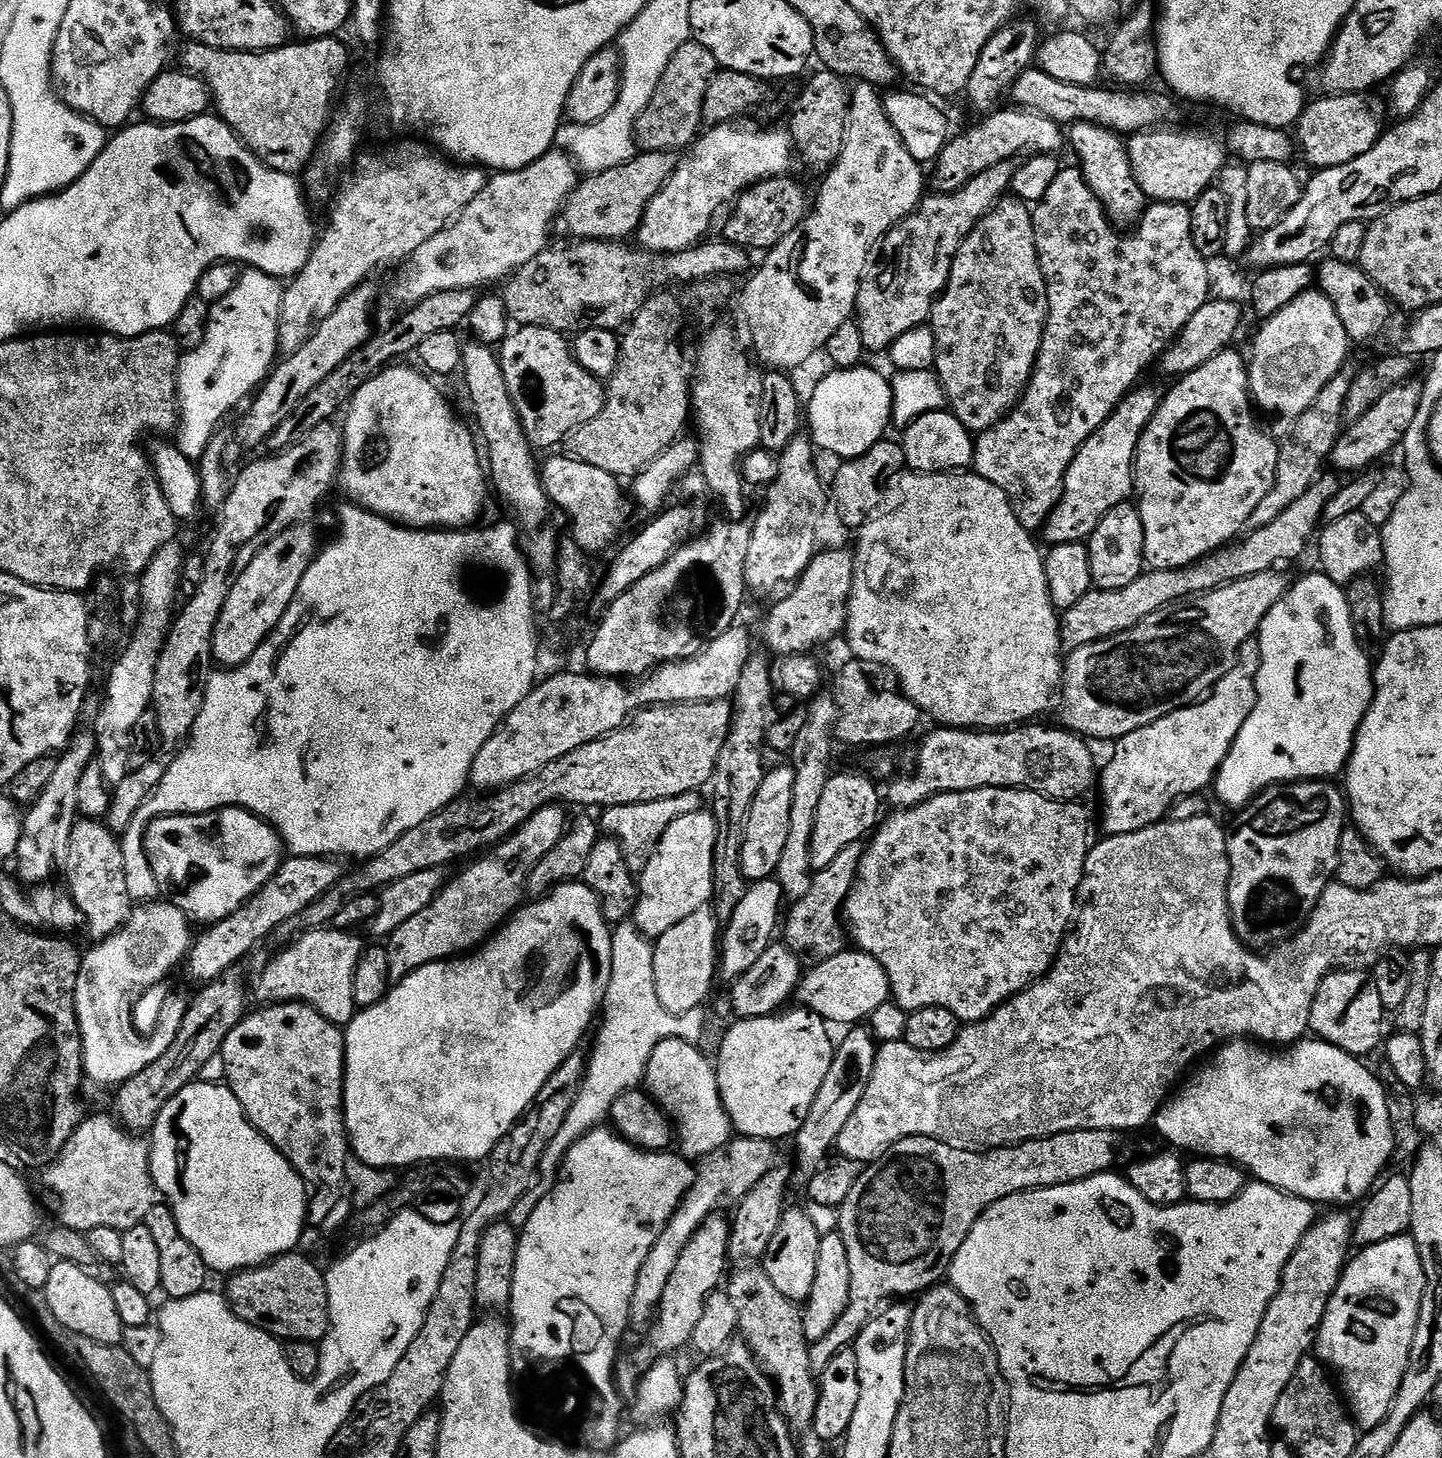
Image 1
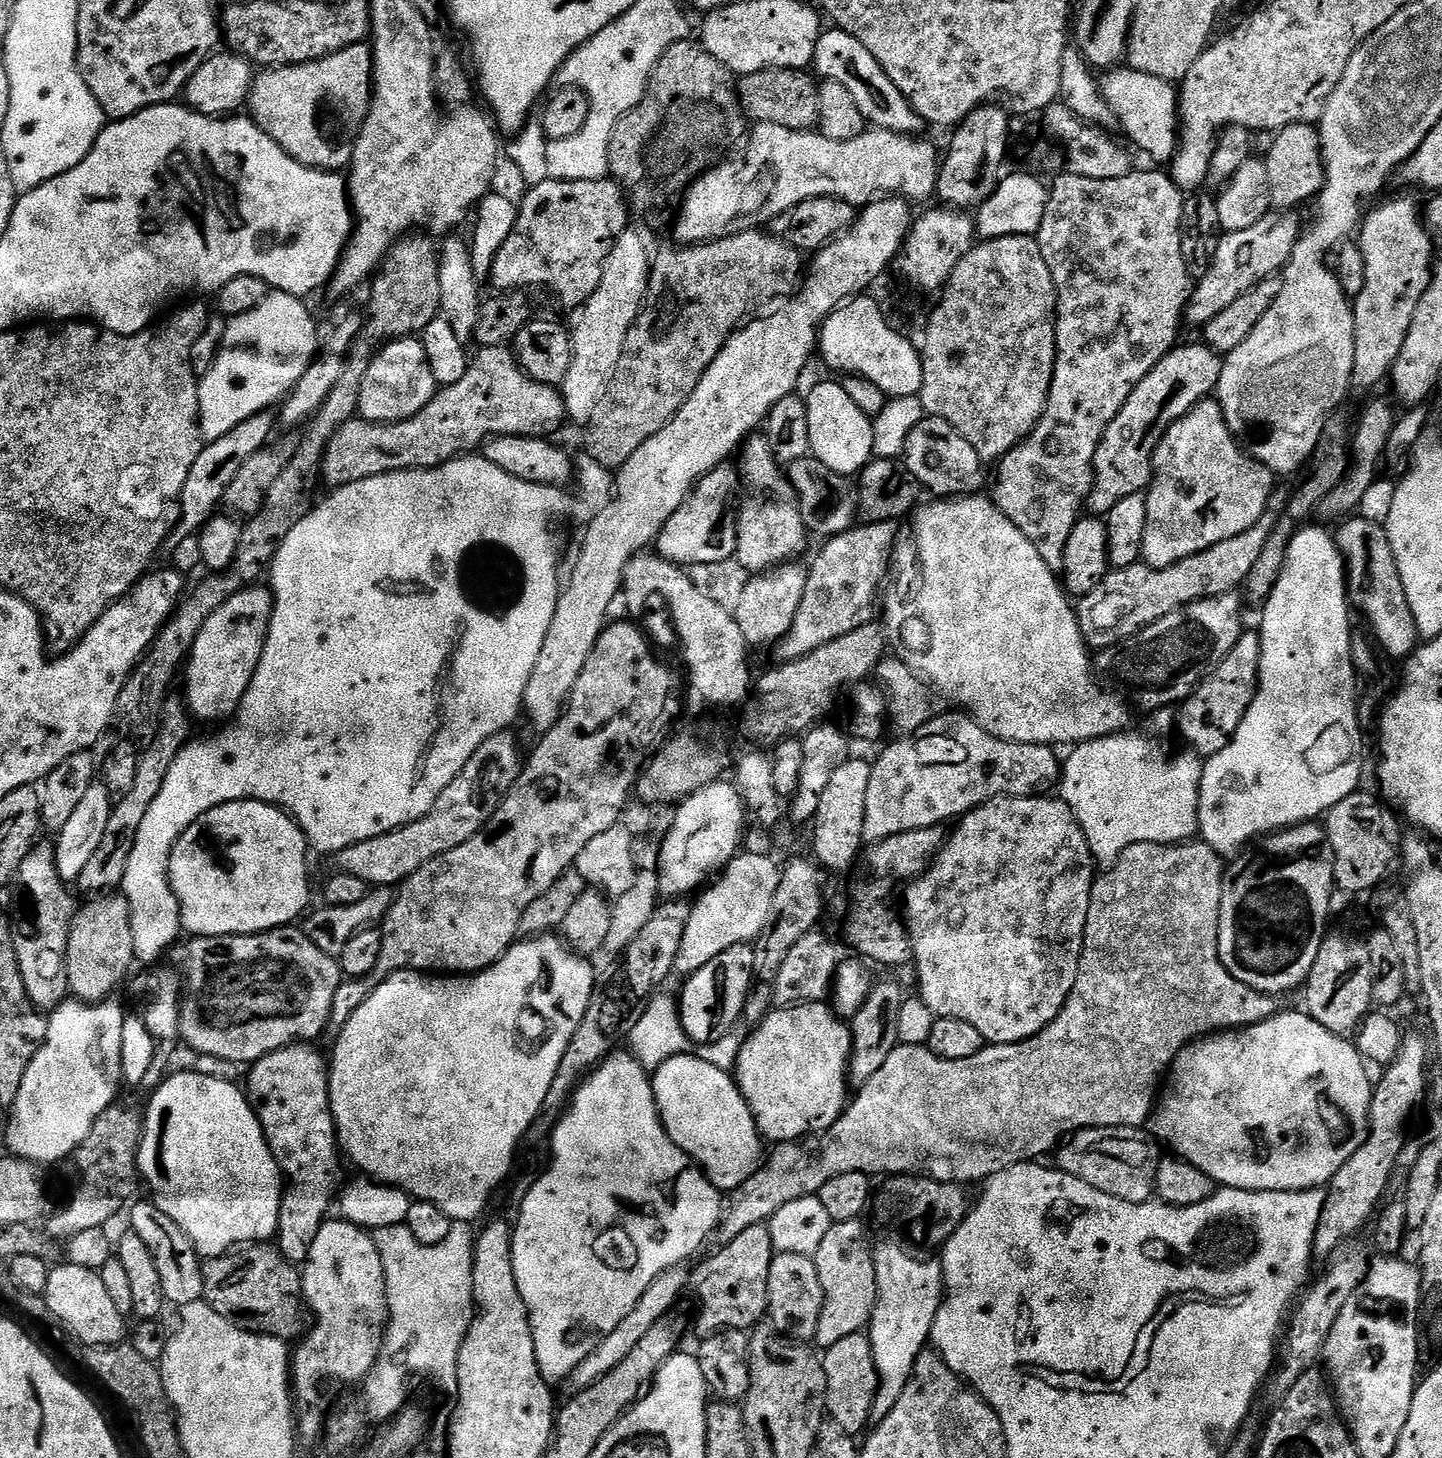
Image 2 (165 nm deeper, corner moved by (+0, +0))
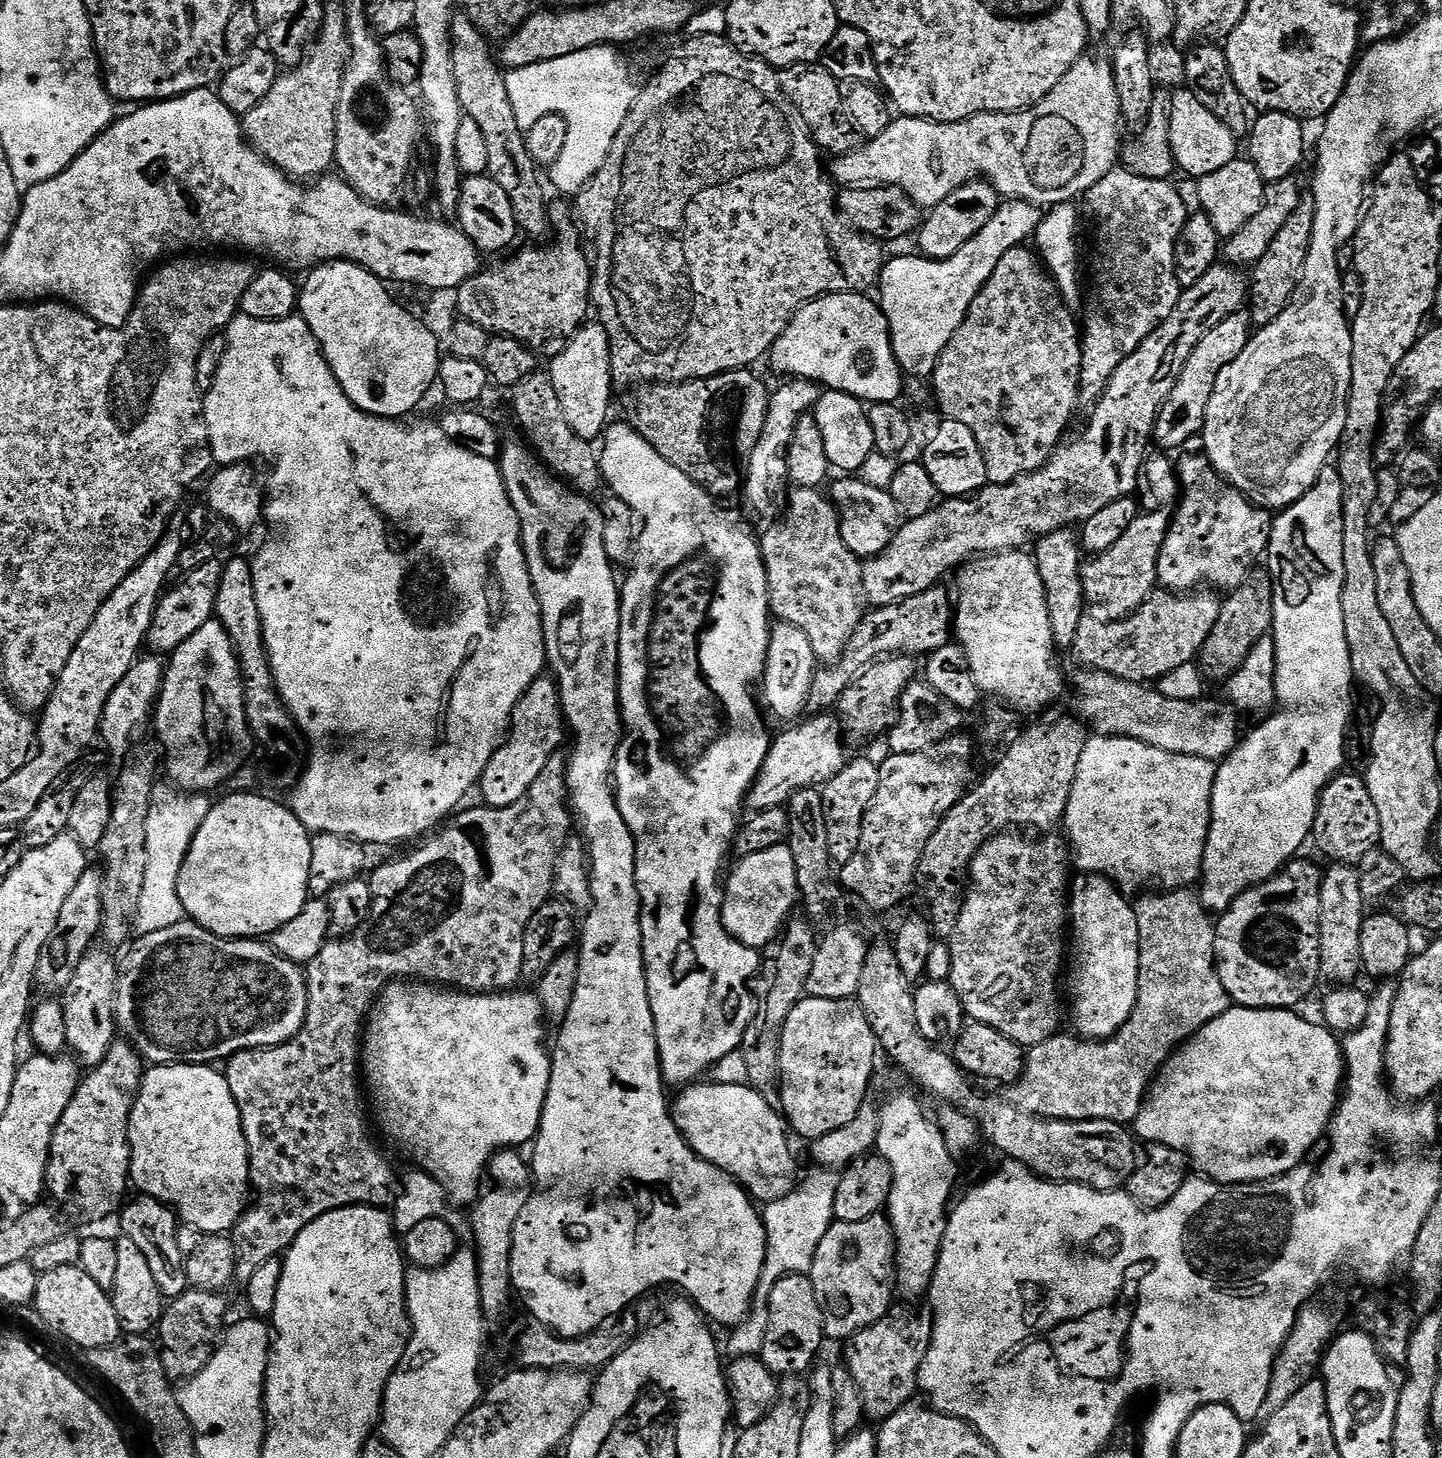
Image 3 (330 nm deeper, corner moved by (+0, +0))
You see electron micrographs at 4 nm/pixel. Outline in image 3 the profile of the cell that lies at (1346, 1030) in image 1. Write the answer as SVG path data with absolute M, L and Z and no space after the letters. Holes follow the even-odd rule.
M1335 862L1329 863L1322 872L1322 879L1320 881L1320 975L1326 981L1329 980L1329 985L1332 986L1348 986L1353 983L1352 980L1356 975L1361 975L1362 969L1360 966L1360 939L1362 938L1362 922L1366 915L1366 901L1363 898L1362 890L1360 889L1360 875L1355 867L1351 864L1338 864Z

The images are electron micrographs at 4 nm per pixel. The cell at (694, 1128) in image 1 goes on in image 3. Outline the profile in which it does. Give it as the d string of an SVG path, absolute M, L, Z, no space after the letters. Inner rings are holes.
M693 1082L683 1089L680 1097L675 1097L671 1105L672 1121L684 1135L684 1140L706 1162L718 1166L727 1176L732 1176L741 1188L756 1202L769 1202L790 1194L798 1184L796 1160L788 1145L789 1133L786 1121L777 1109L770 1107L766 1098L747 1084L726 1086L715 1082Z

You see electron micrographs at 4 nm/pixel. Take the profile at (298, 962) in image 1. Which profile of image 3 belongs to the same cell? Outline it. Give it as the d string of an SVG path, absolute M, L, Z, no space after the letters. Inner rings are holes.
M185 918L174 926L166 926L166 930L140 936L128 950L128 957L122 960L116 977L116 1027L149 1065L212 1066L217 1063L215 1060L224 1062L240 1052L290 1042L306 1022L305 969L287 960L263 939L216 936Z

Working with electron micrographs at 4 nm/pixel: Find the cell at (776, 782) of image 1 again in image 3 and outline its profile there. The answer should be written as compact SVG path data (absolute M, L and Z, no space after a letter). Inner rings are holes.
M907 654L889 656L865 668L853 684L846 686L836 703L835 711L838 713L843 735L860 746L879 737L889 727L890 717L896 711L896 703L900 701L902 690L906 690L906 686L917 679L917 676L917 661Z

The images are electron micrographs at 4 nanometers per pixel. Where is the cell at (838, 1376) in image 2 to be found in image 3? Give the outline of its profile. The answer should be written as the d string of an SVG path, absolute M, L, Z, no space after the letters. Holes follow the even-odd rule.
M904 1306L901 1312L883 1316L874 1326L862 1330L847 1341L843 1363L854 1374L862 1394L864 1415L869 1421L883 1422L902 1406L913 1403L920 1383L920 1367L932 1341L932 1313L915 1312L915 1307Z

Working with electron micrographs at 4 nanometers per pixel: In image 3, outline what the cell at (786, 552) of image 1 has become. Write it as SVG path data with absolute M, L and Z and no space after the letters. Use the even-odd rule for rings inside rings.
M776 622L771 625L768 634L768 653L764 663L762 677L763 703L784 722L796 722L805 715L808 708L808 696L812 693L812 679L816 677L818 661L814 654L814 646L798 626Z

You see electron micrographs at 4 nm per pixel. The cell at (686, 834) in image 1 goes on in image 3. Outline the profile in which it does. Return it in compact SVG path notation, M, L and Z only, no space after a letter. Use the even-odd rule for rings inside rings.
M816 714L811 718L813 720L805 719L795 726L785 727L788 729L773 739L764 768L756 776L746 797L747 807L752 807L753 813L787 805L796 791L823 786L843 770L846 763L845 741L839 719L832 714Z

